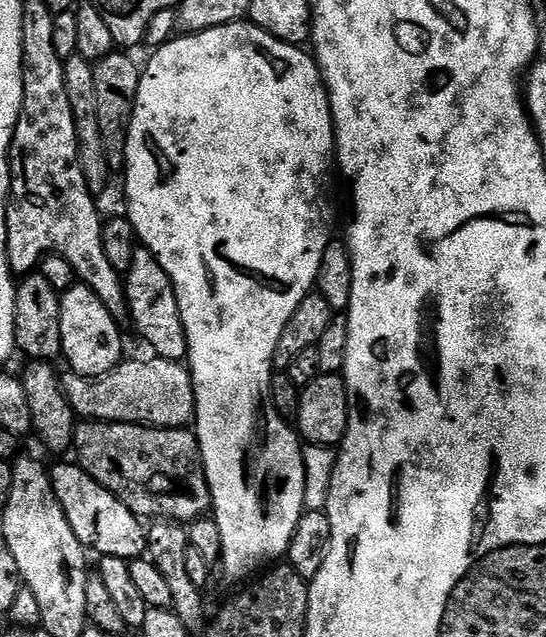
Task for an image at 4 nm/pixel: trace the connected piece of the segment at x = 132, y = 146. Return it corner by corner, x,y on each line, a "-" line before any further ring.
249,21
222,24
204,32
175,37
157,48
146,67
144,63
141,68
140,89
132,113
130,132
126,135
125,214
133,225
141,246
151,251
160,265
164,265
164,273
168,273
174,286
180,317
186,330
186,359
196,393
192,423
198,436
202,467
206,470
212,517
216,525
220,525
220,568
230,579
249,580
267,565
281,560
278,558
281,555
283,558
290,550
290,542
304,510
303,444
295,428
278,414
269,401
270,377
276,371
274,354
280,333
284,333
288,317
296,313
296,305
300,305
300,301
304,301
304,297
315,290
320,257
324,257
324,249
332,242
332,235
326,228
326,203
322,200
322,186
326,183
330,166
333,168
336,163
334,118
330,112
330,94
326,92
317,62
313,54
306,52
305,55
302,51
305,50
301,46
280,41

